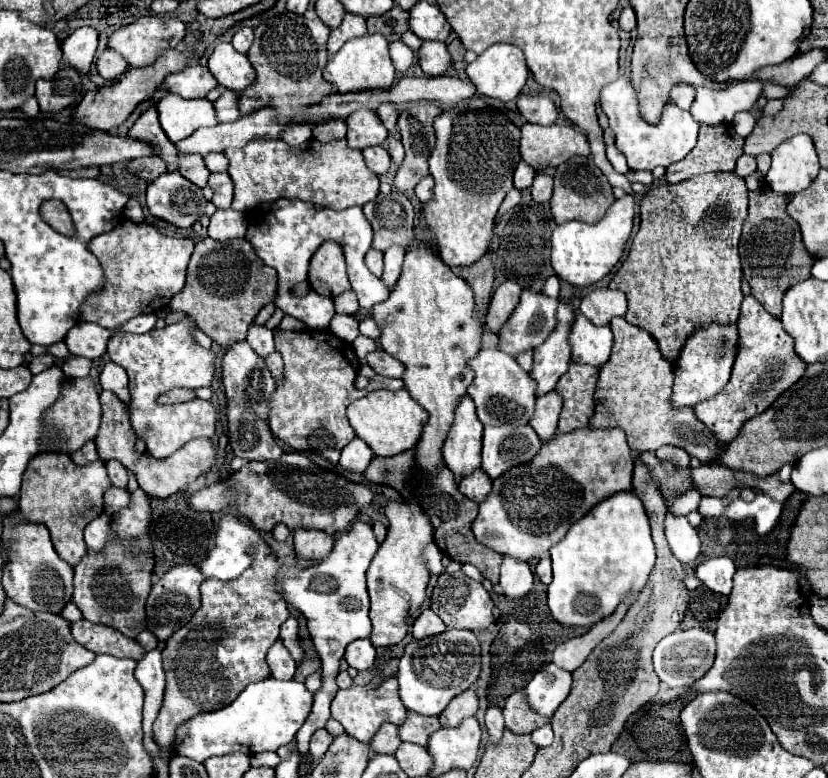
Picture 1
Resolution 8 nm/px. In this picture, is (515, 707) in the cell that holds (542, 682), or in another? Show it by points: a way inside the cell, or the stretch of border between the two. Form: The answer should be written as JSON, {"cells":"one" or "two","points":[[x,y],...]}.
{"cells":"two","points":[[524,689],[526,693],[526,702],[530,705],[530,708],[534,709],[534,712],[542,713],[542,716],[552,716]]}

